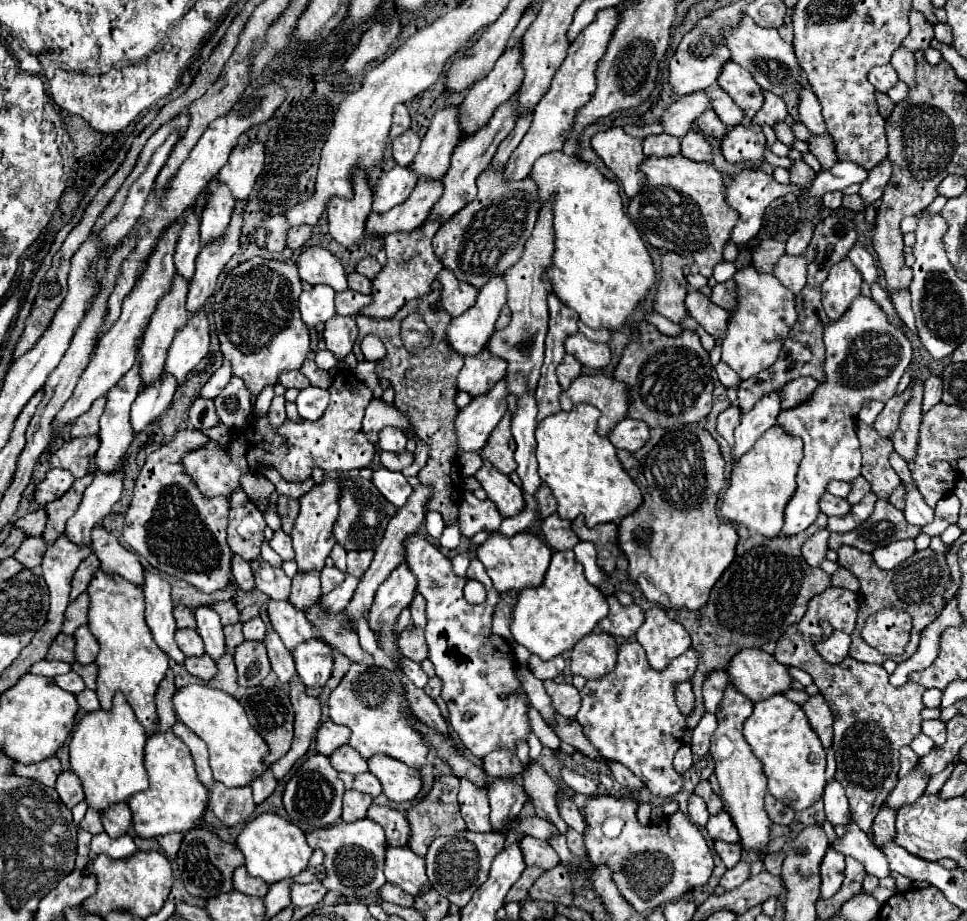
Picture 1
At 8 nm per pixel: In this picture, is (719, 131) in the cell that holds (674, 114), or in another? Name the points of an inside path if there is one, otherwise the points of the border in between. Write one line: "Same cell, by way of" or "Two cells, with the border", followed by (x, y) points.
Two cells, with the border (693, 129), (696, 118), (700, 117), (701, 113), (704, 113), (707, 109), (711, 108)

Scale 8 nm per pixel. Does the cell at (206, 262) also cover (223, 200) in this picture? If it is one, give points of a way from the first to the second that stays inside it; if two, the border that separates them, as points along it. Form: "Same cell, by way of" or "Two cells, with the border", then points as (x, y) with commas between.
Two cells, with the border (202, 245), (208, 245), (211, 241), (216, 241), (219, 237), (224, 236), (225, 231), (228, 229), (236, 201)

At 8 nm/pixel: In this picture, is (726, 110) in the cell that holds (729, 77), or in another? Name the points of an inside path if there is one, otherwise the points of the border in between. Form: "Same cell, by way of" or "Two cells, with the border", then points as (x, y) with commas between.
Two cells, with the border (717, 84), (735, 102), (735, 105), (742, 109), (742, 112), (744, 113), (745, 123)

